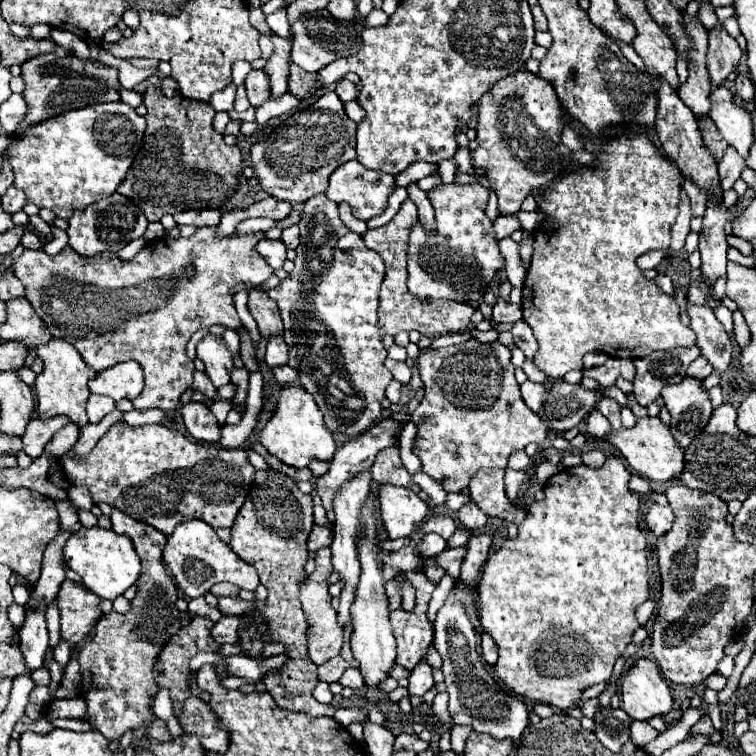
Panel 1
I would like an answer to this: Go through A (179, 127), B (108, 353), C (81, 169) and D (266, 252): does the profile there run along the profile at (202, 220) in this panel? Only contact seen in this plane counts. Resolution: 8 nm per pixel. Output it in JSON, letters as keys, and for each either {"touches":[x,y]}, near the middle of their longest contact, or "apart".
{"A":{"touches":[196,209]},"B":{"touches":[206,226]},"C":"apart","D":"apart"}

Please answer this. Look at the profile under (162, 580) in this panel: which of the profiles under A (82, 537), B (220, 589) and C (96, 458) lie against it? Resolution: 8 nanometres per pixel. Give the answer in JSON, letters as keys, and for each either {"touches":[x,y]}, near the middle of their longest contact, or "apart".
{"A":{"touches":[134,548]},"B":"apart","C":{"touches":[141,521]}}

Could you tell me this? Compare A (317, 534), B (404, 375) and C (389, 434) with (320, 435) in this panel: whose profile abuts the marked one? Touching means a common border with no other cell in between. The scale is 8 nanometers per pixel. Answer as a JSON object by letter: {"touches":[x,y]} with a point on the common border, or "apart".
{"A":"apart","B":"apart","C":{"touches":[334,452]}}

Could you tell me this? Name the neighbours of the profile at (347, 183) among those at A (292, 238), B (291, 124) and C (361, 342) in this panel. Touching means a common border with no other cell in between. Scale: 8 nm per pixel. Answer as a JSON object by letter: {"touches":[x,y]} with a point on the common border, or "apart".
{"A":"apart","B":{"touches":[334,170]},"C":{"touches":[330,199]}}

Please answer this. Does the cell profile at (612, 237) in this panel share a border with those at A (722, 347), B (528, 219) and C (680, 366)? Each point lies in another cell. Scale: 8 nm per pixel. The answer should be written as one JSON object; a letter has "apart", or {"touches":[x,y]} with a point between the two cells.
{"A":{"touches":[693,333]},"B":{"touches":[542,221]},"C":{"touches":[664,350]}}

